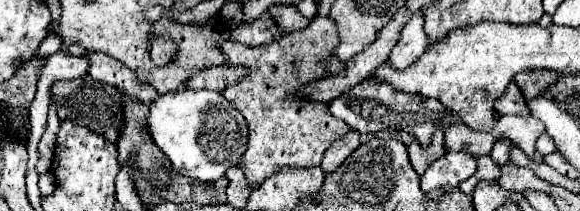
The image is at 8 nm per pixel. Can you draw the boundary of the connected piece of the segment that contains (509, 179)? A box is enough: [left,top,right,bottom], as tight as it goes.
[496,162,550,192]

